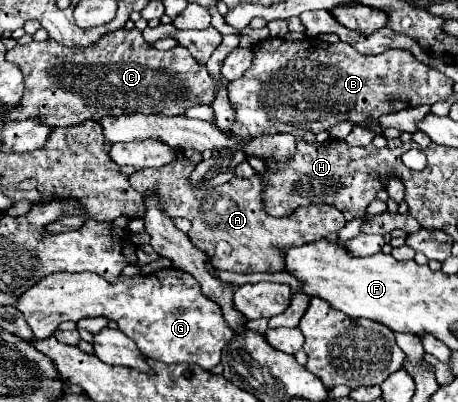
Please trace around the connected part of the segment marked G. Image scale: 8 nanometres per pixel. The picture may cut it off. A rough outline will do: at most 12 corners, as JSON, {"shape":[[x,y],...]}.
{"shape":[[56,272],[16,302],[36,338],[106,316],[212,370],[234,330],[188,272]]}

